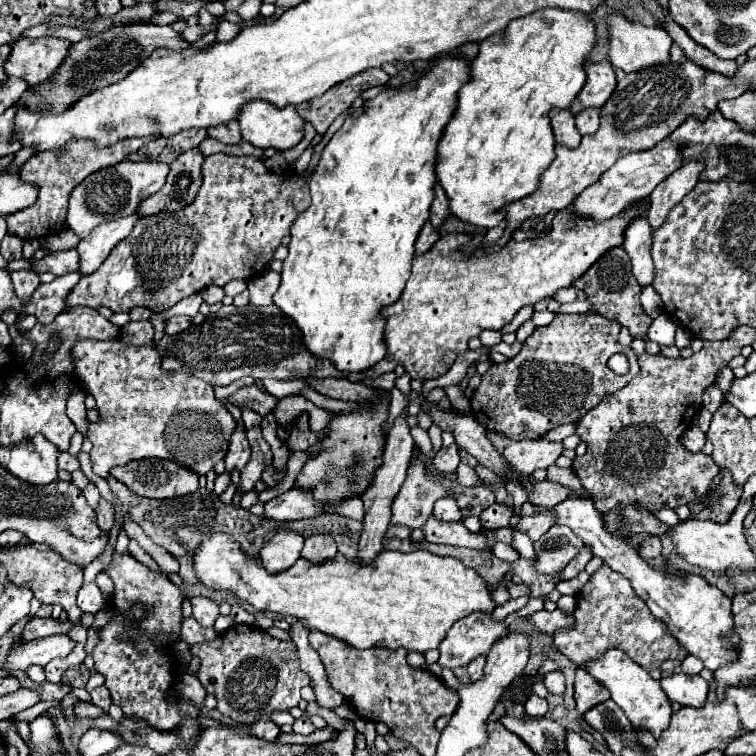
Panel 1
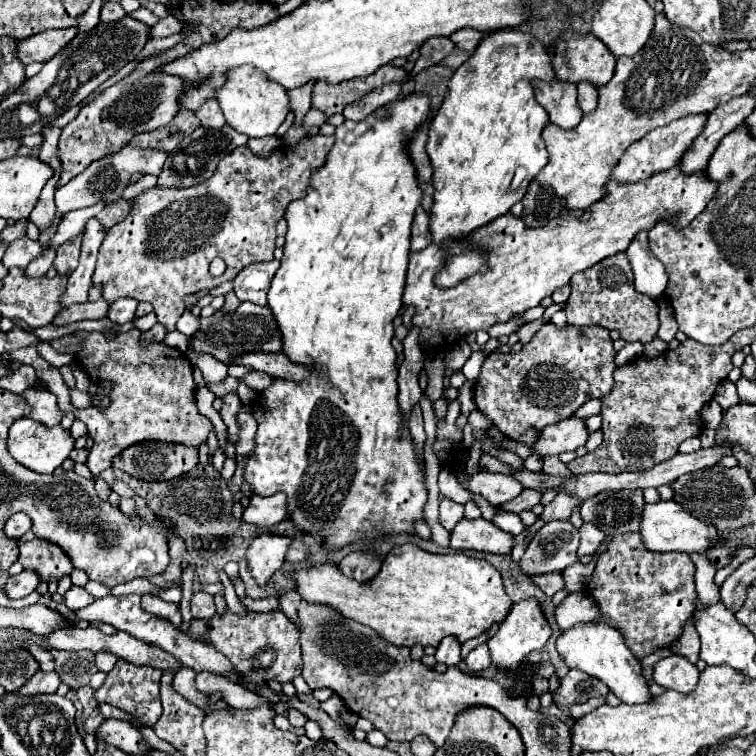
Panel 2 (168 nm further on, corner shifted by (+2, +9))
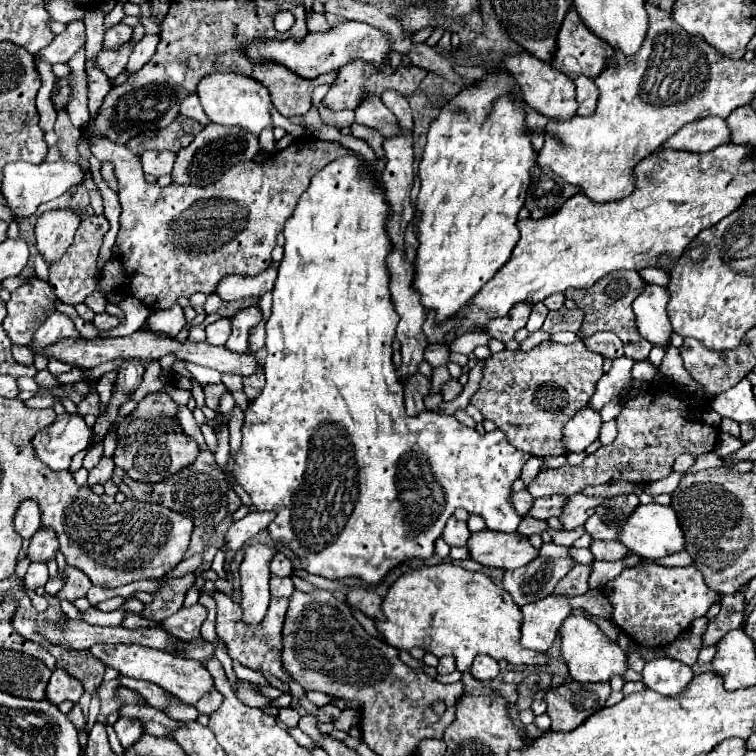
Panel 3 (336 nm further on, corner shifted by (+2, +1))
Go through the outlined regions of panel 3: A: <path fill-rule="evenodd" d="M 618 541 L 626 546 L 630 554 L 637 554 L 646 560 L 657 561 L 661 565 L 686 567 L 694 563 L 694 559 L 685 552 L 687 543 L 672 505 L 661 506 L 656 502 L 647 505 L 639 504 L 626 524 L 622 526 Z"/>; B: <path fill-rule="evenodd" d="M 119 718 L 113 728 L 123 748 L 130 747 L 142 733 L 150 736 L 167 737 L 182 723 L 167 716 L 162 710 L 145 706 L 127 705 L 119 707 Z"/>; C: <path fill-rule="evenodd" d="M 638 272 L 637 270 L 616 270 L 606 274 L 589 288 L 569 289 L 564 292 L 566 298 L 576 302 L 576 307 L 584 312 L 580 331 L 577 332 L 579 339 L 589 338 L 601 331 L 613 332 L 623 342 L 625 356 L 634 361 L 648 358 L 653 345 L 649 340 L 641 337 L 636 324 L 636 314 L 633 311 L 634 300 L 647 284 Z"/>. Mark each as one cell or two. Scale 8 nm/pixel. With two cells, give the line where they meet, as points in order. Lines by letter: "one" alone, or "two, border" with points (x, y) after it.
A: two, border (684, 551), (666, 555), (657, 561)
B: two, border (120, 717), (125, 716), (136, 719), (143, 732)
C: one

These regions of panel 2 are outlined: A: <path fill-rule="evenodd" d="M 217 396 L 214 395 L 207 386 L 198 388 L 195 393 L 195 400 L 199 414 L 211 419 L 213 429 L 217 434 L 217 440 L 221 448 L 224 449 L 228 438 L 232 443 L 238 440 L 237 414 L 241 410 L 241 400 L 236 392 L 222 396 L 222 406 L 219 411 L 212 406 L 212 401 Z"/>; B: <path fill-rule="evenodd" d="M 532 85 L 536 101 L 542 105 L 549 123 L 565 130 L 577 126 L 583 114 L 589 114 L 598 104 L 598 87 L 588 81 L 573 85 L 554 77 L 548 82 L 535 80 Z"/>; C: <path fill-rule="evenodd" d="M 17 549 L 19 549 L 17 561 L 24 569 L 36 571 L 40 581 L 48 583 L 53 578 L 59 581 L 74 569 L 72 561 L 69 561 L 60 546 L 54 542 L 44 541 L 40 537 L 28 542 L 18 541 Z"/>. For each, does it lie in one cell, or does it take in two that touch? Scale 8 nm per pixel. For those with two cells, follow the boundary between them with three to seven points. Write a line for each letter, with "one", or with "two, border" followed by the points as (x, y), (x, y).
A: two, border (219, 411), (222, 423), (226, 427), (227, 437)
B: two, border (577, 85), (576, 98), (583, 113)
C: one

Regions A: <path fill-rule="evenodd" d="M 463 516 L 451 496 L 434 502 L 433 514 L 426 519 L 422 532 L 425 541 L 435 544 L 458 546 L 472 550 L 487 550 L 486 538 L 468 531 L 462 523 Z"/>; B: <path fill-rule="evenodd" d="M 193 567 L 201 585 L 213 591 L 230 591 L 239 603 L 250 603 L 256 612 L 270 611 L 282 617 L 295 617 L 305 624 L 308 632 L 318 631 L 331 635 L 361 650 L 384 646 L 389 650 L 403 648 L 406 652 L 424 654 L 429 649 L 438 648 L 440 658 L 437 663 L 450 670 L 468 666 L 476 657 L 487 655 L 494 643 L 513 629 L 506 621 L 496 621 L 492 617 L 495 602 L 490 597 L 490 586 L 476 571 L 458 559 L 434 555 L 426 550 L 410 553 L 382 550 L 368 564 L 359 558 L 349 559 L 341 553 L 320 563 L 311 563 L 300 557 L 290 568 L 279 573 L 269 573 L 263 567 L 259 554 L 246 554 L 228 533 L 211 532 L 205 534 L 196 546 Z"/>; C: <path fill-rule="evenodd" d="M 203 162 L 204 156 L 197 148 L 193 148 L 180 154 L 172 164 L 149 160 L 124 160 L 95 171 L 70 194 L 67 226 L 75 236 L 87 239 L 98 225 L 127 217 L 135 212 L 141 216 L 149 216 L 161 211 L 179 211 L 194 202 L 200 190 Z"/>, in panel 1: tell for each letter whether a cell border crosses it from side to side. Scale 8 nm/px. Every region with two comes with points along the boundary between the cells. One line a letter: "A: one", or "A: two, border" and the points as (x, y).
A: two, border (433, 513), (443, 521), (460, 520)
B: two, border (491, 614), (476, 610), (459, 618), (447, 630), (438, 647)
C: two, border (169, 164), (163, 185), (145, 197), (137, 205), (137, 211)

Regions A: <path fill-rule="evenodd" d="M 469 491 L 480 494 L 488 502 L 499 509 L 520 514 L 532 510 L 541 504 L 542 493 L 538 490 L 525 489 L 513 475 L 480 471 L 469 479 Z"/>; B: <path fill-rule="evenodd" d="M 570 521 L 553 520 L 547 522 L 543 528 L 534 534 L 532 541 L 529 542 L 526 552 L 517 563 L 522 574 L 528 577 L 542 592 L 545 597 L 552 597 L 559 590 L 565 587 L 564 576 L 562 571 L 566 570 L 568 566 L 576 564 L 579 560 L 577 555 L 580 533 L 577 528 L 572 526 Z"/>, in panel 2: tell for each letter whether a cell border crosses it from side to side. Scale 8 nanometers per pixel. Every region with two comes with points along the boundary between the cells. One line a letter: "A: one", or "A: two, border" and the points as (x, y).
A: two, border (525, 489), (511, 499), (498, 507)
B: two, border (561, 572), (557, 570), (552, 571), (532, 576), (529, 579)

